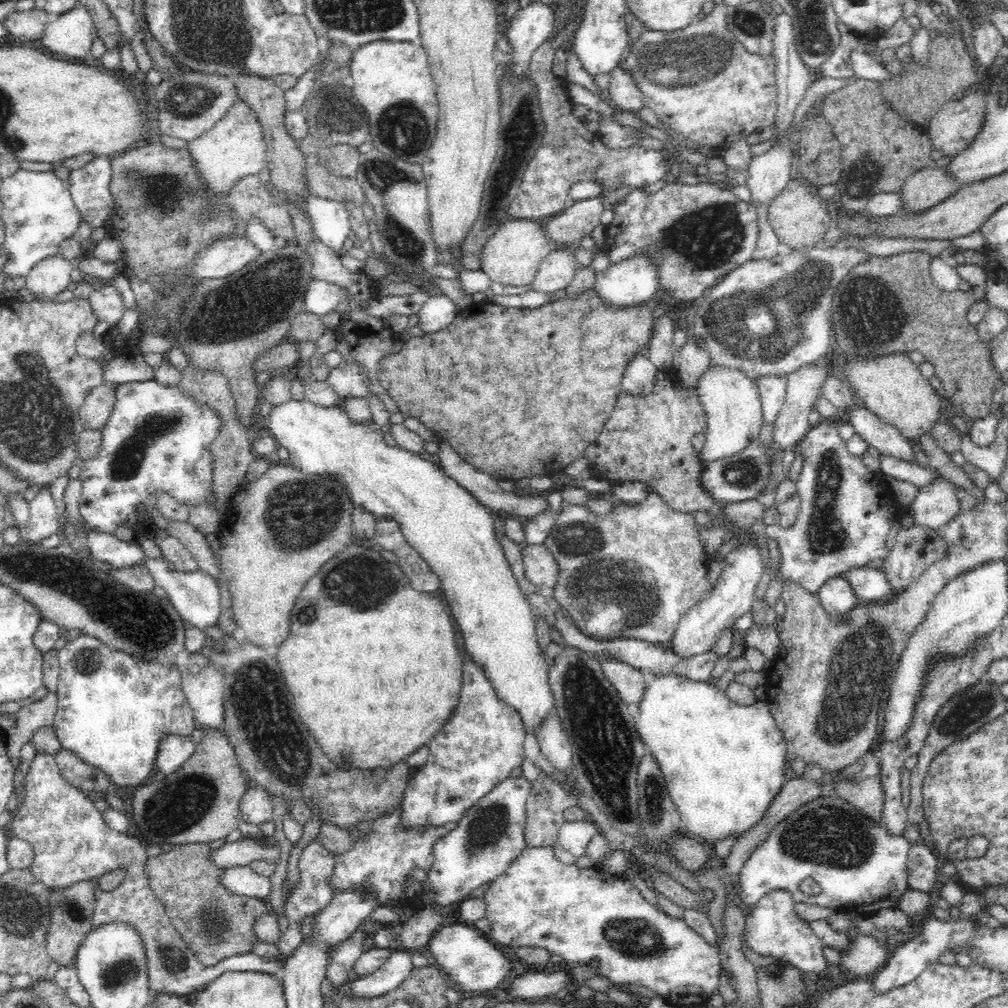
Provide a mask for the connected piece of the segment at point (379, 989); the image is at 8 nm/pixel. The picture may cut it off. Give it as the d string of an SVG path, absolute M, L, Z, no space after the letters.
M403 949L391 952L388 960L376 970L357 977L342 988L342 995L356 999L376 999L399 989L402 982L414 970L412 954Z

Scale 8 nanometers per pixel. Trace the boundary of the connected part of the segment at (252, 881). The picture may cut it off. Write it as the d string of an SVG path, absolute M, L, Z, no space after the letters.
M248 866L228 868L221 877L221 884L233 894L265 900L272 892L270 878L256 874Z

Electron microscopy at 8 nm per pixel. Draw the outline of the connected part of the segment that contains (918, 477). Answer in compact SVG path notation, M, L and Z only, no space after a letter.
M880 455L878 461L880 464L880 476L891 476L898 480L910 482L919 491L924 486L932 484L938 478L938 473L934 472L931 468L927 469L910 461L903 461L885 455Z

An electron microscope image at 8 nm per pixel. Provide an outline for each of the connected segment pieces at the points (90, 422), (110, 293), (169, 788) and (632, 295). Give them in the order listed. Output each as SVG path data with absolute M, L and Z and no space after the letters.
M103 383L89 393L82 406L79 418L86 430L102 431L115 406L115 384Z
M103 282L94 287L89 296L90 304L100 321L116 325L122 318L126 307L120 290L114 288L112 283Z
M205 728L203 739L190 759L174 774L166 776L166 782L172 784L158 784L154 780L156 778L138 786L130 800L132 832L142 840L159 846L162 842L170 842L170 846L209 844L238 829L241 821L239 802L250 783L239 765L234 747L221 728Z
M634 254L596 275L593 290L612 307L634 307L655 298L657 264Z

